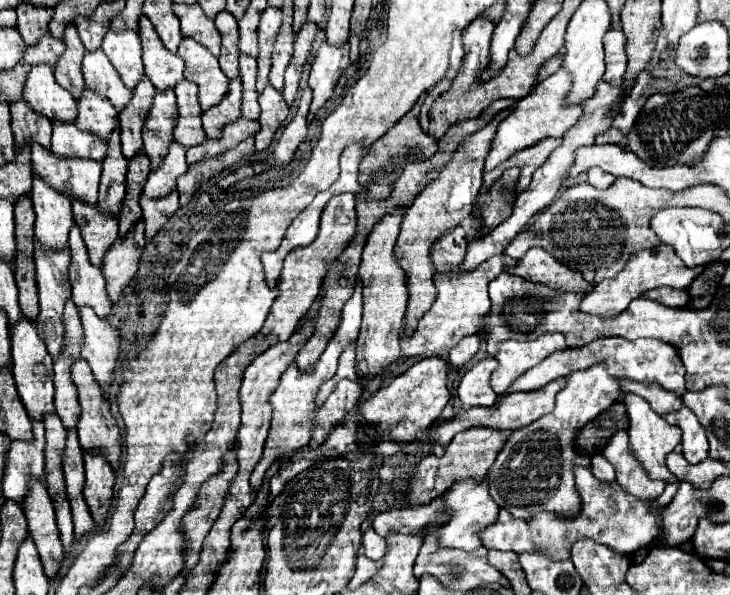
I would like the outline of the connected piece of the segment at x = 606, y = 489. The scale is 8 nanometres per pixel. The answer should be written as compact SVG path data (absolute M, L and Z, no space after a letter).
M576 467L576 487L582 497L582 511L576 519L564 521L562 517L550 513L538 513L530 523L514 519L506 509L500 509L500 515L494 525L482 529L480 539L486 549L528 553L534 547L542 547L554 561L564 561L570 557L570 547L578 539L592 539L596 543L612 547L620 555L632 555L634 551L648 547L650 541L660 533L658 511L650 513L650 501L638 501L636 497L624 493L616 481L598 481L590 469Z

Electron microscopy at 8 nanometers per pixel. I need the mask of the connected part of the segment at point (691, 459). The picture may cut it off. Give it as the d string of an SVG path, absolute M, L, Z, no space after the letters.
M686 405L676 413L668 413L664 419L682 429L682 449L684 449L682 455L688 463L696 465L708 457L706 433L704 433L702 425L698 423L696 415Z

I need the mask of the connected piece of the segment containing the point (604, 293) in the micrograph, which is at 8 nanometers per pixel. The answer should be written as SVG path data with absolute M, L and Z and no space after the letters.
M662 243L656 249L642 249L640 253L634 253L630 257L626 267L616 277L604 279L602 283L594 285L594 291L582 299L580 311L590 313L590 315L598 315L598 317L616 317L630 305L630 301L642 297L644 291L656 289L656 287L662 287L662 285L668 285L668 287L674 287L674 289L688 289L692 285L692 281L702 271L704 271L704 267L696 267L696 269L686 267L682 263L682 259L672 251L670 245Z

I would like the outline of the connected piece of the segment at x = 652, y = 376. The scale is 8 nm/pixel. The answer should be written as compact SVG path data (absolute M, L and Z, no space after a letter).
M620 337L596 339L590 345L586 345L584 349L564 349L560 353L552 353L540 365L532 367L528 373L524 373L520 379L516 379L516 383L512 385L512 389L508 393L542 389L542 385L546 385L546 383L550 383L550 381L554 381L558 377L566 377L566 375L570 375L574 371L588 369L588 367L598 365L598 363L604 363L612 377L632 379L632 381L656 381L658 385L662 385L668 391L674 391L676 395L686 393L686 387L684 387L686 369L682 365L682 359L680 359L676 347L672 347L670 343L658 341L658 339L634 339L634 341L628 341L628 339L620 339Z

